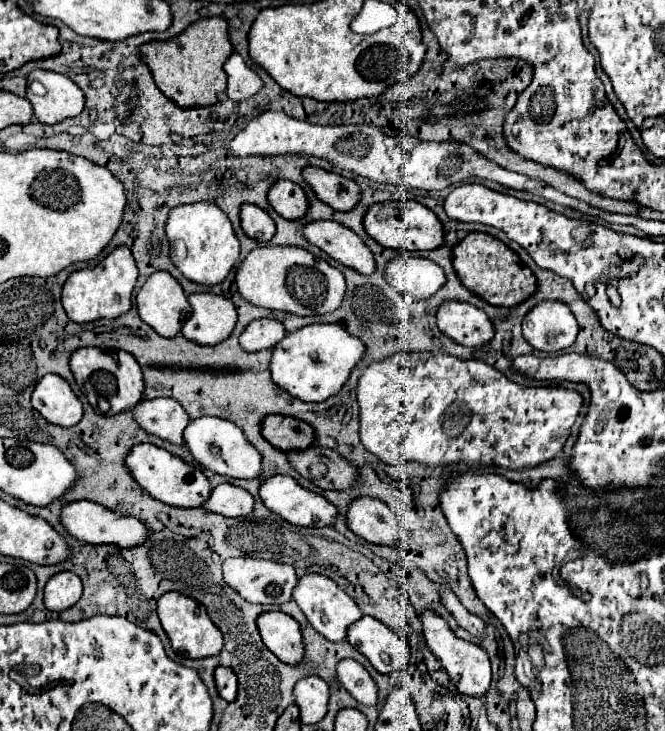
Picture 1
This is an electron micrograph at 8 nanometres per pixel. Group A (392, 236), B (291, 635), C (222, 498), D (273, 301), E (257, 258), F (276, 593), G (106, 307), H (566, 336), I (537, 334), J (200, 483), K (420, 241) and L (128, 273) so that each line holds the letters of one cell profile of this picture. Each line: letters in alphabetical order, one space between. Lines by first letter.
A K
B
C
D E
F
G L
H I
J

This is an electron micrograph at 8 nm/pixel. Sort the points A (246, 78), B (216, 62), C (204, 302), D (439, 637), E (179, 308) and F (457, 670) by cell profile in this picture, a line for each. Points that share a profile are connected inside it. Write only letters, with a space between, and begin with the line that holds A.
A
B
C
D F
E

